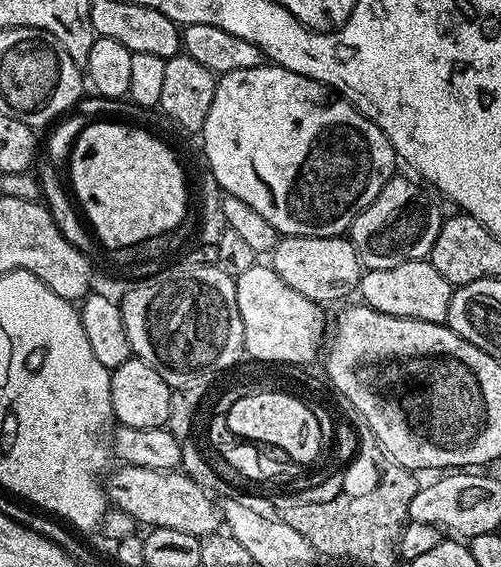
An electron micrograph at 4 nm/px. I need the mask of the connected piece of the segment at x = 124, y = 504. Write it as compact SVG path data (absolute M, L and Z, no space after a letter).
M136 465L121 467L113 477L117 487L111 491L111 501L116 508L129 513L138 524L145 524L151 529L183 531L200 539L220 530L221 516L214 500L187 474Z

